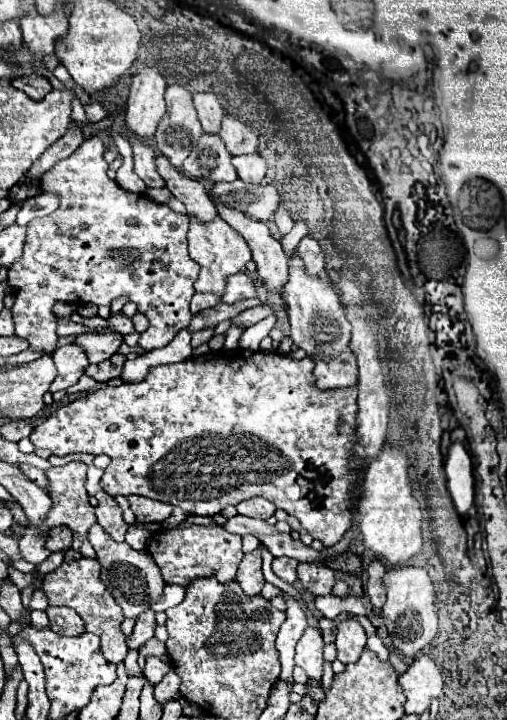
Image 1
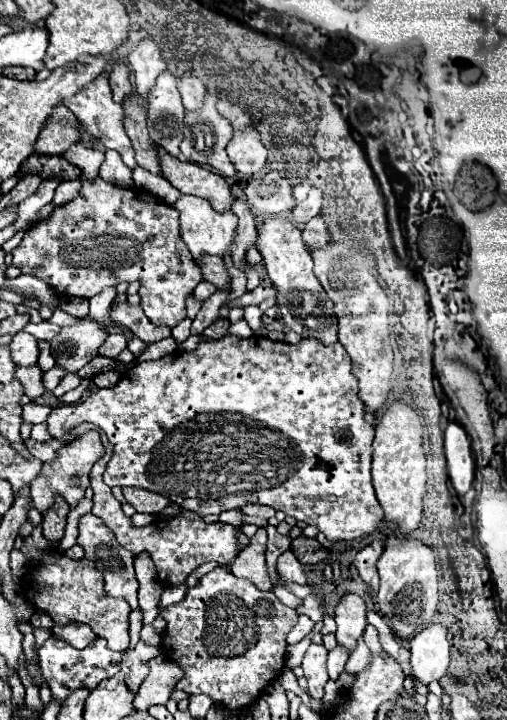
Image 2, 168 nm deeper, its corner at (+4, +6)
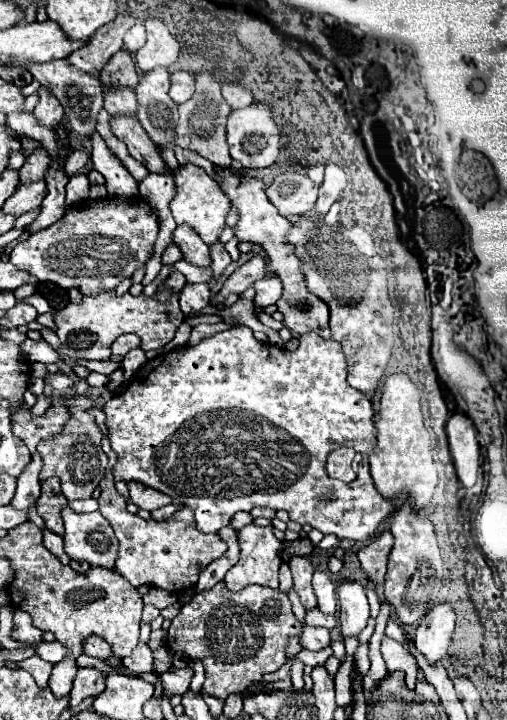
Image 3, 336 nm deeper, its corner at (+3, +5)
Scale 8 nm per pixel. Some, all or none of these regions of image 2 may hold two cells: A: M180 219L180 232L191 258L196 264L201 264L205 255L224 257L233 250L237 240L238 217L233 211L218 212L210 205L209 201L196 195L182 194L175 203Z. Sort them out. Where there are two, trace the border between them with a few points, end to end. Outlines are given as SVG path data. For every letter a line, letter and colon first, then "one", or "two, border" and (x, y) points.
A: one

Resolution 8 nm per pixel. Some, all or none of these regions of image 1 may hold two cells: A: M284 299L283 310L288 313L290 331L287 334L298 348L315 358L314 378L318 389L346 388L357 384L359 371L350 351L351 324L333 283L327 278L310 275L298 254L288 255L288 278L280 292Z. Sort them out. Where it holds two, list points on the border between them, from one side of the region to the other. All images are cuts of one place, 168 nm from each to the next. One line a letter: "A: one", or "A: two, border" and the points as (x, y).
A: one

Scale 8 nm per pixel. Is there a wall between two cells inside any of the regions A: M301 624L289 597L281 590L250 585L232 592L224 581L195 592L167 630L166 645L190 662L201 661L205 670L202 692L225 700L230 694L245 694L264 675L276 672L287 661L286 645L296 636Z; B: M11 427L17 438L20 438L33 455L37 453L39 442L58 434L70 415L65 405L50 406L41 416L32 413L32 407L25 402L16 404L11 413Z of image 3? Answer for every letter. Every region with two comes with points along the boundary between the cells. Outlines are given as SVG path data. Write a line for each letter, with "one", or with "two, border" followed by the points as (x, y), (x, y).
A: one
B: one

